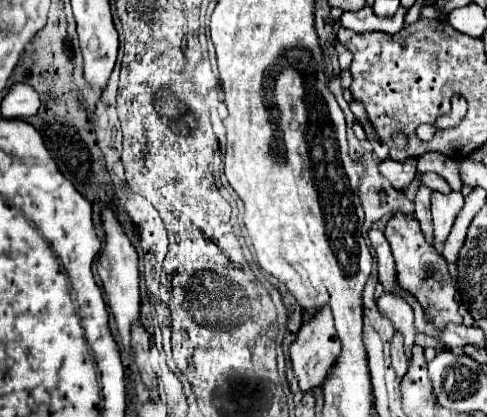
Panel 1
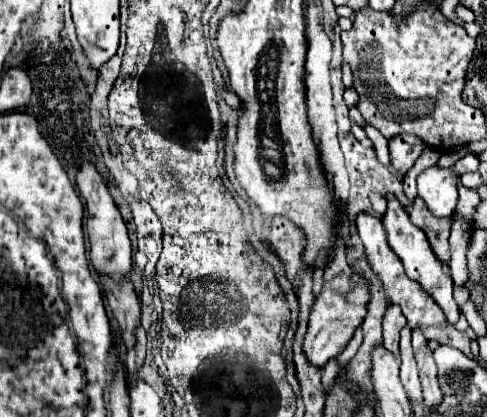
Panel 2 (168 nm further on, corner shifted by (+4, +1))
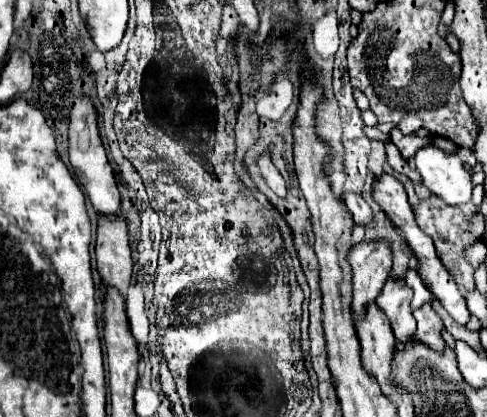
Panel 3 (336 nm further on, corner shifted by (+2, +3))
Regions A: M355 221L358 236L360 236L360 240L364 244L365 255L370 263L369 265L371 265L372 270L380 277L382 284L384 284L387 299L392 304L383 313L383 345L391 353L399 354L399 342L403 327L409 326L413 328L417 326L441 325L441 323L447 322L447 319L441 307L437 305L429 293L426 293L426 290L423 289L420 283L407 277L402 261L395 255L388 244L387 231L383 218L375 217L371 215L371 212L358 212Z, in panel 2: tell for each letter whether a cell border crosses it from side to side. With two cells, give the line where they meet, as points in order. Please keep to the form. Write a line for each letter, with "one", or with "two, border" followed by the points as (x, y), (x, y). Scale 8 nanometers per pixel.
A: two, border (392, 304), (396, 304), (401, 310), (407, 325)

